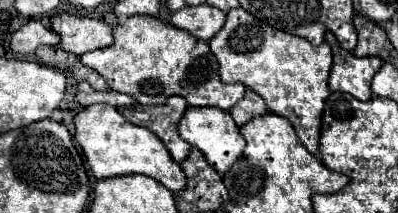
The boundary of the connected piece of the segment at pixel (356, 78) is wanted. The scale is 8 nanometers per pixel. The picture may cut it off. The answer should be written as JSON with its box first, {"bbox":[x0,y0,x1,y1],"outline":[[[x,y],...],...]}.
{"bbox":[324,33,382,101],"outline":[[[326,33],[324,39],[332,45],[334,63],[328,77],[330,91],[344,91],[360,101],[368,101],[372,97],[370,81],[374,73],[382,67],[382,61],[378,57],[356,57],[350,51],[344,51],[332,33]]]}

